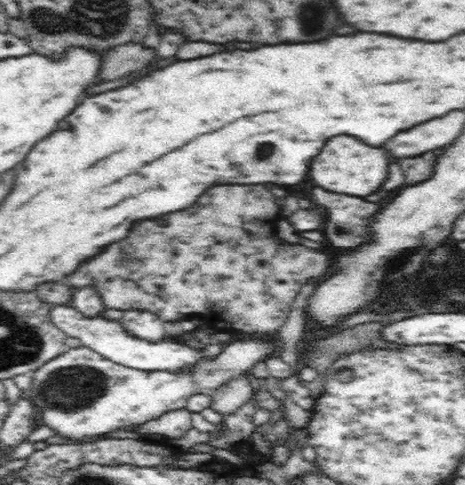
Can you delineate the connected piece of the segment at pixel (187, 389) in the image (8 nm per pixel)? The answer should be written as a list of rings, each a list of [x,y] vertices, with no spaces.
[[[273,334],[250,335],[232,339],[224,345],[222,353],[211,359],[199,359],[181,371],[141,371],[109,361],[89,348],[67,348],[35,372],[31,399],[40,411],[44,425],[72,442],[89,442],[111,432],[129,430],[164,413],[186,407],[188,399],[197,394],[209,394],[241,376],[270,357],[280,347]]]

